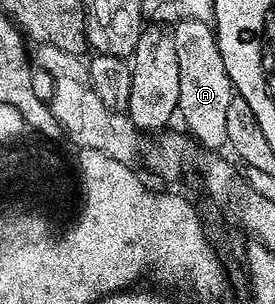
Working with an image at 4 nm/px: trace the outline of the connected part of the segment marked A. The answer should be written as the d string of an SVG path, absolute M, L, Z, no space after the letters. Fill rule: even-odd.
M192 18L179 20L179 23L173 26L173 33L177 44L177 68L181 72L178 117L183 117L190 137L200 147L208 146L208 151L218 151L218 146L227 146L225 115L229 108L229 100L233 97L231 77L229 72L225 72L225 60L221 60L219 41L215 39L211 22Z

